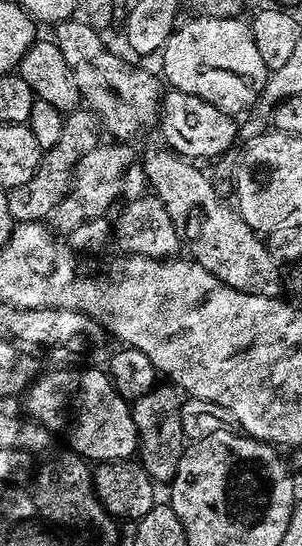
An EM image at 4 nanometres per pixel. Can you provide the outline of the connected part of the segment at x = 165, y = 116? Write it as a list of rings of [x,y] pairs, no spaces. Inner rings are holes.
[[[167,89],[162,96],[160,107],[160,131],[167,147],[185,159],[218,158],[240,134],[240,126],[231,115],[220,108],[208,104],[208,100],[200,100],[200,96],[192,96],[188,92]]]

